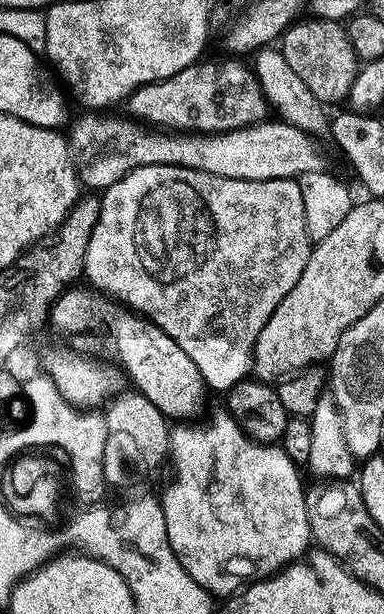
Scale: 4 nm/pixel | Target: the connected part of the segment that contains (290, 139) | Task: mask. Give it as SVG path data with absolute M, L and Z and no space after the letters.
M84 112L76 123L71 123L72 131L66 134L76 173L92 192L107 190L136 167L180 166L226 179L261 182L282 178L294 180L306 172L322 171L328 166L317 141L283 120L265 120L229 133L198 134L155 130L139 121L108 114L111 113Z

